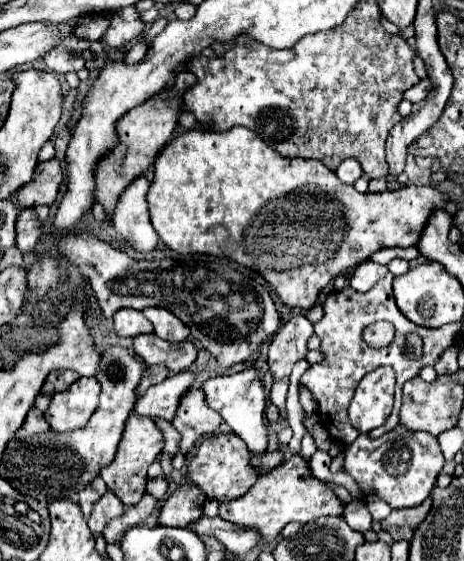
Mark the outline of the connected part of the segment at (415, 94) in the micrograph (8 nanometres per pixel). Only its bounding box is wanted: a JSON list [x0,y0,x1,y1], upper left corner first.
[404,78,432,102]

